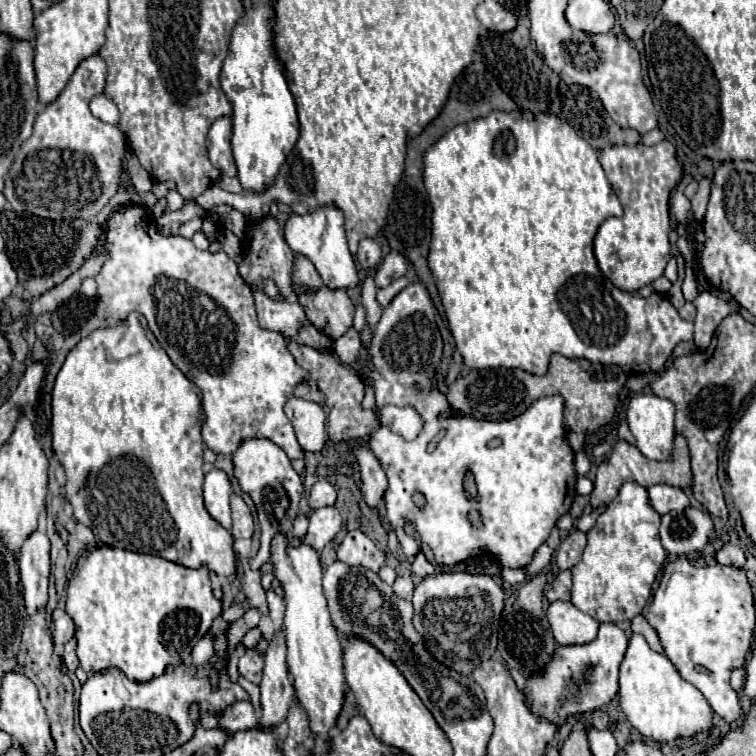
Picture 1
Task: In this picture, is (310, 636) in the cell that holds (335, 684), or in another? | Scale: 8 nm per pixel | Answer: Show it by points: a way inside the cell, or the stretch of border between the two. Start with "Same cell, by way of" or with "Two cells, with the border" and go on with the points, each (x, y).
Same cell, by way of (316, 663)

